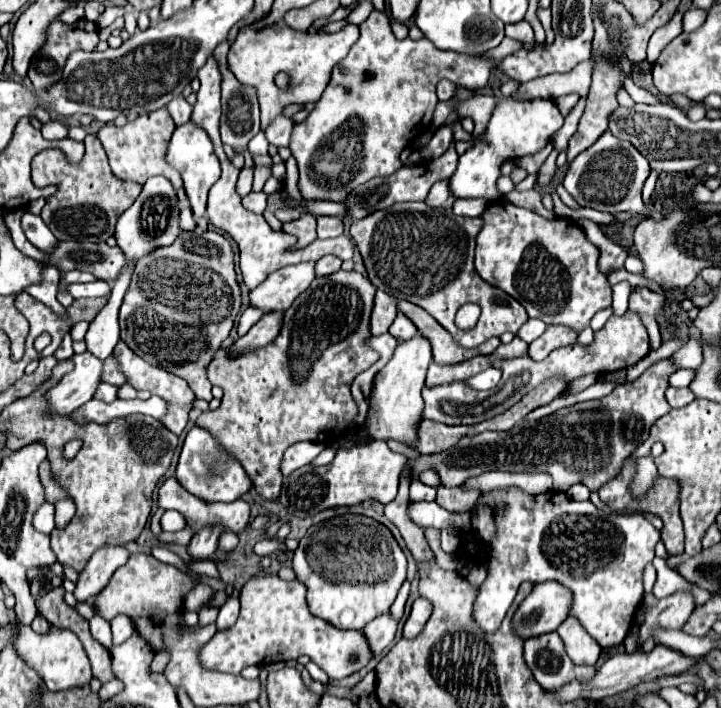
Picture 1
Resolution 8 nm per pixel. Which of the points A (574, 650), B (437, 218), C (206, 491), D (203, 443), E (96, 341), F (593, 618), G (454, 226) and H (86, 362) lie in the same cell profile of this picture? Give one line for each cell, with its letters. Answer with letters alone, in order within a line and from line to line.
A
B G
C D
E
F
H

